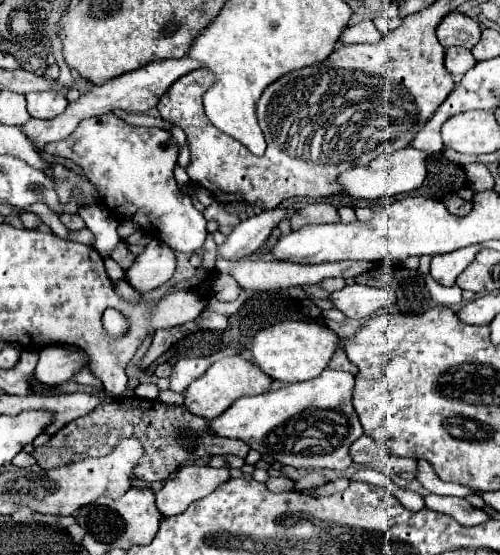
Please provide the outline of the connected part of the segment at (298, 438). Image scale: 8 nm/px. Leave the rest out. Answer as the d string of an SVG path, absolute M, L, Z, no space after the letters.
M324 369L316 379L238 399L222 413L222 417L212 419L210 425L216 435L240 439L254 451L262 455L268 453L284 465L300 469L348 469L352 465L348 449L360 435L364 435L352 407L352 395L352 373Z

